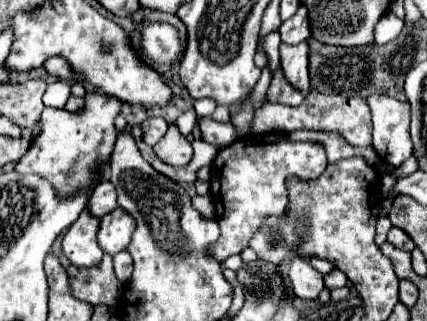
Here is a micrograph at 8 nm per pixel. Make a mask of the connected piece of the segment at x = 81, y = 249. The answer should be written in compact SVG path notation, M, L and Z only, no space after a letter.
M83 210L77 222L73 222L73 226L69 226L69 230L65 232L63 252L73 266L91 268L101 262L103 250L97 244L97 228L99 220L91 218L91 214Z

